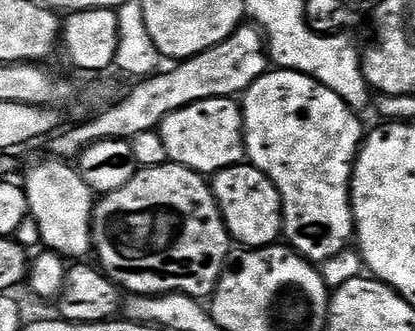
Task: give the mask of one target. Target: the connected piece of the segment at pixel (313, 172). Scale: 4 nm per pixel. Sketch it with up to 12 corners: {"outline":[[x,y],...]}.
{"outline":[[298,71],[245,90],[245,154],[314,265],[355,239],[358,112]]}

